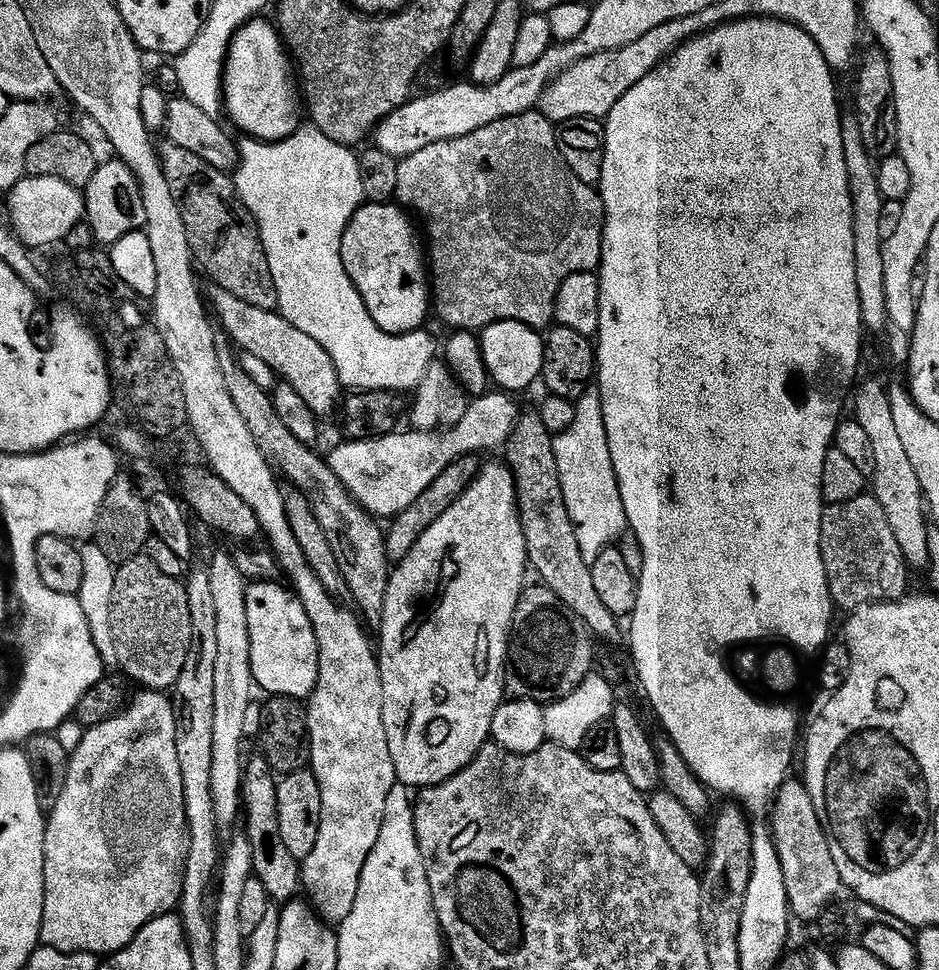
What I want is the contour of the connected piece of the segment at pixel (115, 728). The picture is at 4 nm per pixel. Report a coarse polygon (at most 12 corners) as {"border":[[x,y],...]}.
{"border":[[176,710],[85,731],[44,825],[40,939],[121,952],[179,905]]}

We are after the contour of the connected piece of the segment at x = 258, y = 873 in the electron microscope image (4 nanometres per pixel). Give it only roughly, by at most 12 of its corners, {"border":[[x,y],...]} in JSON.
{"border":[[244,766],[242,808],[255,879],[277,905],[297,899],[301,861],[278,830],[277,773]]}

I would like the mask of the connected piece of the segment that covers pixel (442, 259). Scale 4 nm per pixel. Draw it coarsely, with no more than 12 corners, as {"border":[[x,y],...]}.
{"border":[[539,110],[398,163],[452,330],[556,319],[604,201]]}

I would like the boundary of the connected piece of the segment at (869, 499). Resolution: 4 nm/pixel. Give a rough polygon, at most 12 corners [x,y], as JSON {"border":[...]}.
{"border":[[875,495],[828,504],[832,603],[909,595],[909,566]]}

